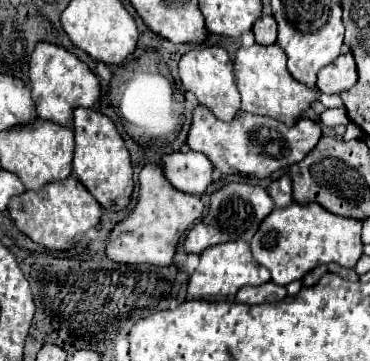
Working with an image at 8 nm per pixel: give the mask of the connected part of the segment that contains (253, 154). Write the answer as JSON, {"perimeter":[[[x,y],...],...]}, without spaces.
{"perimeter":[[[198,105],[194,109],[192,127],[188,133],[188,147],[192,151],[200,151],[208,155],[212,165],[224,175],[240,173],[240,175],[252,175],[256,179],[264,179],[278,169],[302,161],[314,149],[320,137],[322,137],[320,125],[304,117],[298,123],[294,123],[294,127],[286,127],[284,123],[276,123],[270,117],[240,111],[230,123],[224,123],[216,119],[206,107]]]}

